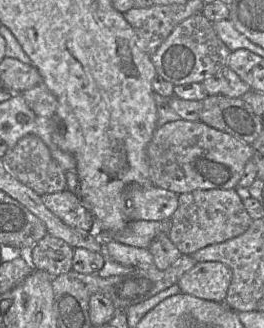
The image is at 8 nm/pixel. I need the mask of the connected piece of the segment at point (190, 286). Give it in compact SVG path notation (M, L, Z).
M218 261L197 262L177 283L180 291L195 297L224 302L232 280L231 269Z

